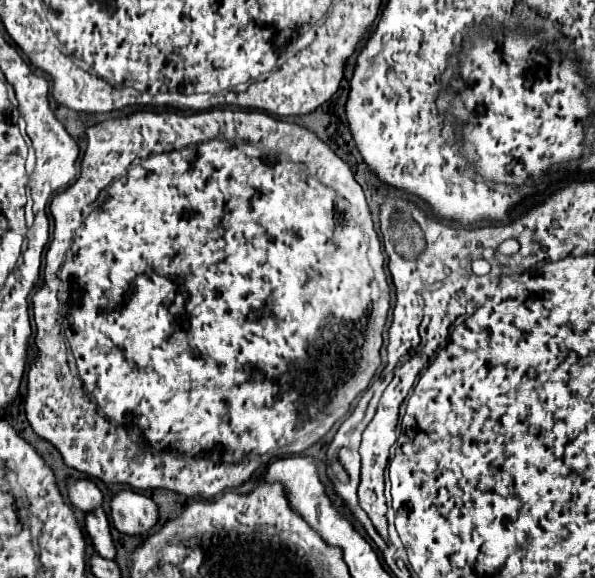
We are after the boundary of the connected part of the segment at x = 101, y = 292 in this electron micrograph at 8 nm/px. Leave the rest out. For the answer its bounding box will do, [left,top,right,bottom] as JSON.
[25,108,389,497]

